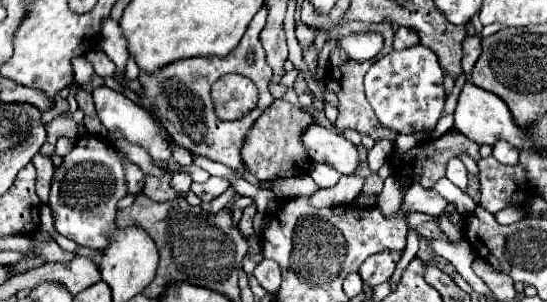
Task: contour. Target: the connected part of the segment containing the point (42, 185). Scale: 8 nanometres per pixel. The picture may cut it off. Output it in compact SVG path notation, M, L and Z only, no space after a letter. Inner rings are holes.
M36 155L32 165L36 167L36 195L40 197L42 203L48 203L48 191L50 191L50 179L54 173L54 165L50 161L50 157L44 155Z

